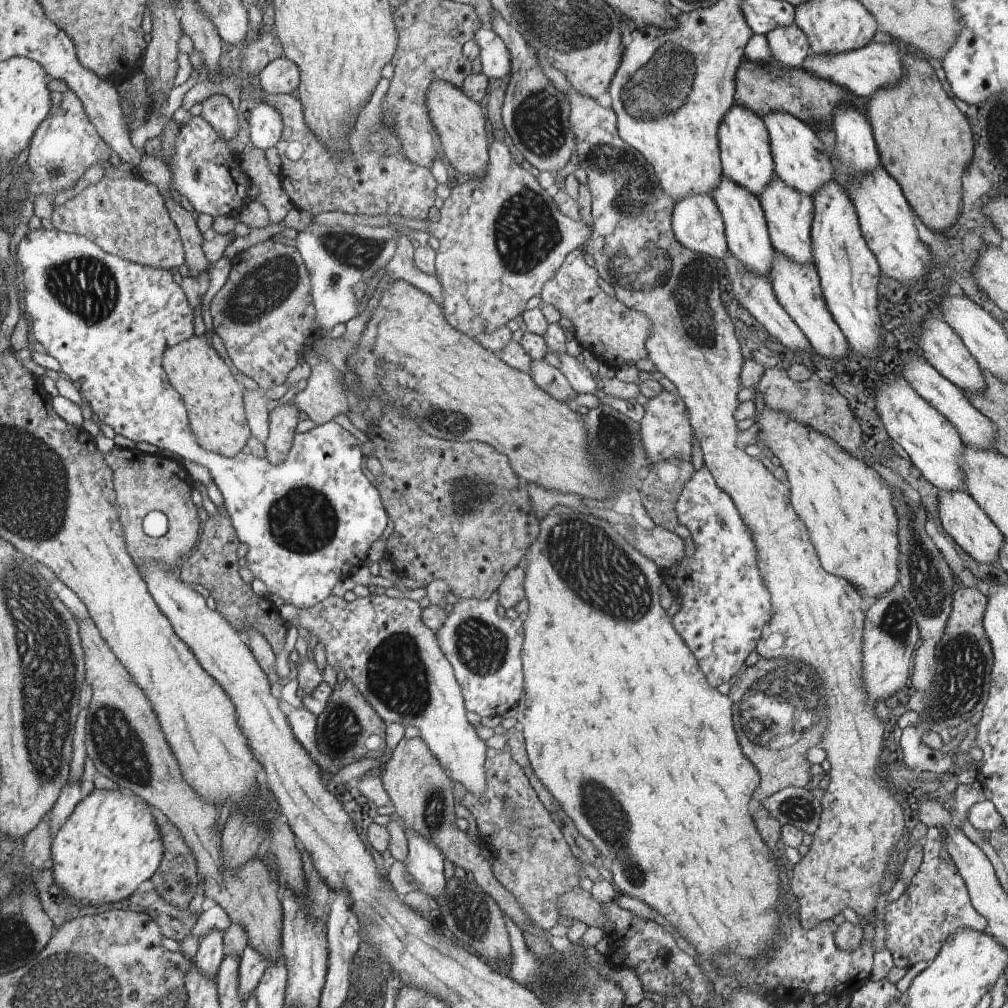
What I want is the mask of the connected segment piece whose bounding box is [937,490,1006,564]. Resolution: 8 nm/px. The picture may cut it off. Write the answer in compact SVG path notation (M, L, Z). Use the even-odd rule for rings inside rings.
M940 490L938 493L938 516L944 530L964 549L976 562L980 564L992 564L998 558L998 552L1002 548L1005 536L998 527L990 520L981 506L962 490Z

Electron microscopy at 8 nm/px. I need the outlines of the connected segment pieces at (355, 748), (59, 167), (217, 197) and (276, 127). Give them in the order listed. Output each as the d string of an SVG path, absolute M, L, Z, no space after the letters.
M344 680L333 687L329 706L317 717L316 740L318 750L332 756L342 766L358 762L362 758L378 758L386 750L387 724L378 716L370 702L364 699L352 680Z
M68 89L62 93L58 110L41 122L32 138L26 162L33 181L28 182L27 197L34 199L35 196L46 194L53 198L60 190L74 186L90 166L100 162L103 167L107 167L110 153L110 146L101 138L89 114L86 114L84 103L74 91Z
M201 115L192 116L188 124L179 128L178 140L176 140L176 154L172 157L170 166L172 186L182 196L185 204L200 215L206 214L212 217L229 216L232 210L244 208L246 200L246 184L234 180L230 170L224 164L218 164L216 158L216 142L220 134L210 122Z
M260 101L250 112L249 124L251 143L262 150L268 150L280 140L283 120L280 112L266 101Z

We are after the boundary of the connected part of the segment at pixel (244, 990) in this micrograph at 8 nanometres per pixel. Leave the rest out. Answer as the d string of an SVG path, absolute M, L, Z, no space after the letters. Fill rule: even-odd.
M248 945L244 948L240 964L240 992L242 999L248 1000L250 994L255 992L266 967L269 965L268 960L260 954L260 950L254 950Z

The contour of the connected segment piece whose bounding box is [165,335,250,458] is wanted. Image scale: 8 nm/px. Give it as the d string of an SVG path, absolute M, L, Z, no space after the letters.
M194 335L177 345L170 345L166 349L165 371L170 374L169 381L178 386L178 394L181 394L188 406L189 422L202 446L214 454L232 458L242 451L250 438L242 400L244 392L226 362L214 352L214 347L206 344L204 338L205 335Z

